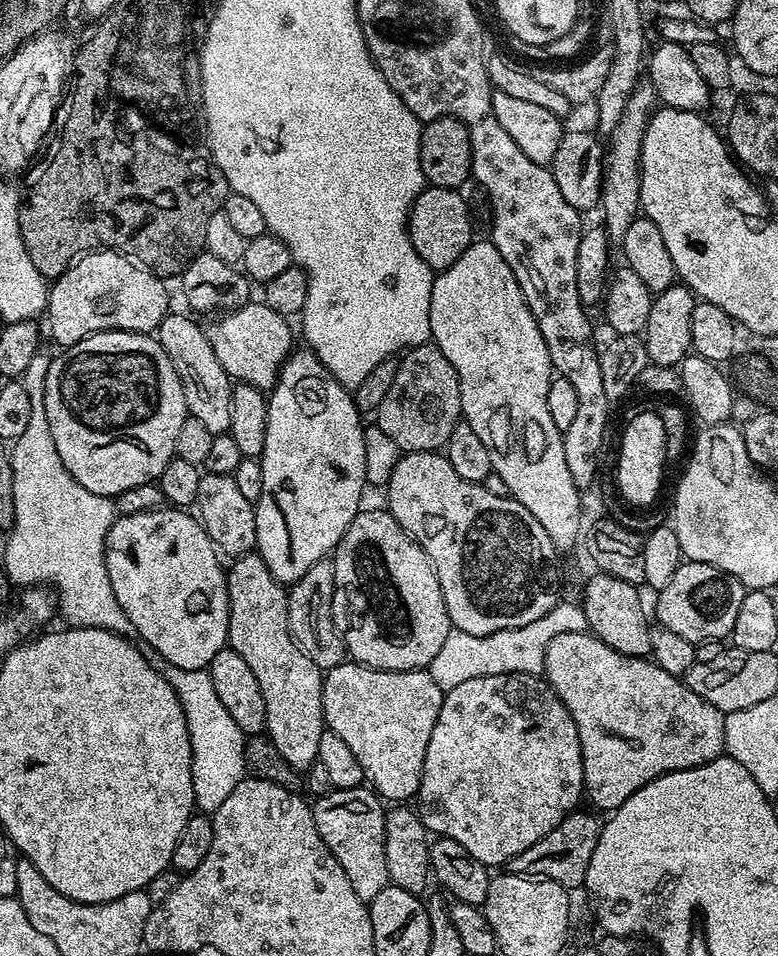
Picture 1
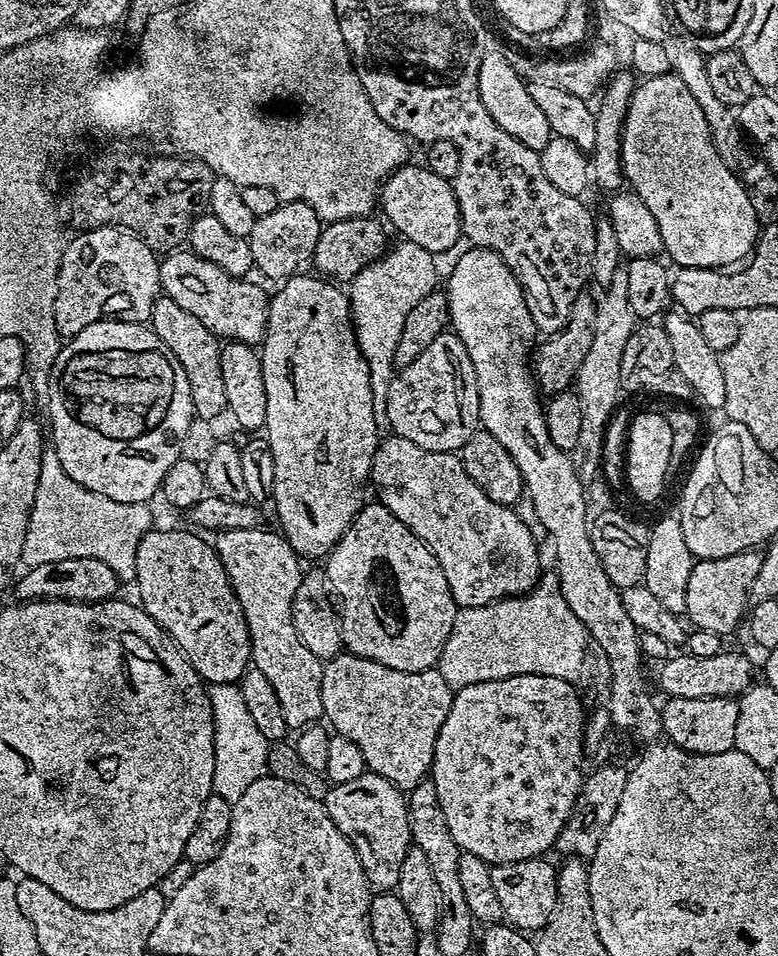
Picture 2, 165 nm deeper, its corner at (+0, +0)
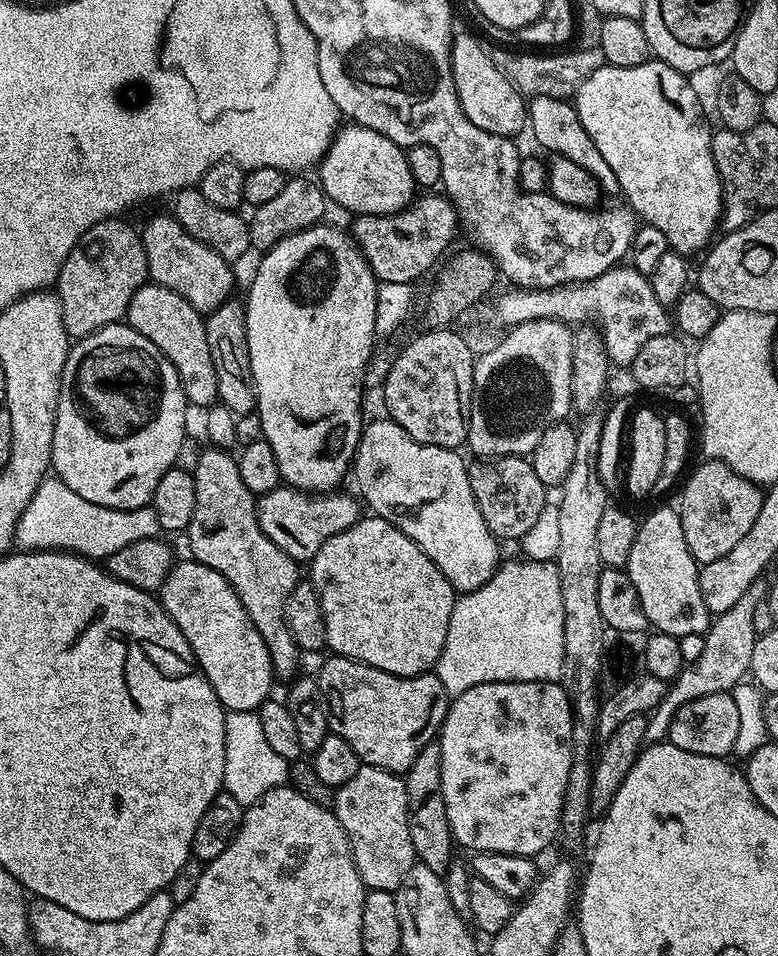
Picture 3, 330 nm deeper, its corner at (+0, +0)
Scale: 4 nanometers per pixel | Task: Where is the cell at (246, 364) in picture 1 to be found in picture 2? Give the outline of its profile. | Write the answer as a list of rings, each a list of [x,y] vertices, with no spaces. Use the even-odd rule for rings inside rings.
[[[173,250],[160,260],[160,287],[163,295],[170,297],[182,310],[194,314],[206,330],[210,330],[221,341],[235,342],[238,344],[259,345],[268,330],[268,302],[269,293],[264,293],[256,284],[251,284],[251,279],[230,276],[213,263],[206,262],[191,250]]]

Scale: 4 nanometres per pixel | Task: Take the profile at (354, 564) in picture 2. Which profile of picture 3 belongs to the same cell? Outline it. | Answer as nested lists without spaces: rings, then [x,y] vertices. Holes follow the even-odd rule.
[[[375,514],[365,515],[357,524],[350,526],[350,530],[342,530],[342,534],[334,534],[334,538],[330,538],[330,542],[326,542],[326,546],[322,546],[322,550],[318,550],[316,557],[310,561],[310,568],[312,568],[310,582],[316,587],[326,622],[324,642],[329,649],[332,647],[331,651],[335,655],[344,656],[348,660],[359,660],[362,664],[368,664],[372,668],[395,676],[422,676],[435,669],[438,658],[442,654],[442,646],[446,646],[446,630],[450,626],[450,614],[456,605],[458,593],[442,574],[442,570],[438,570],[438,566],[434,566],[431,558],[409,536],[402,534],[398,526],[394,526],[388,520]]]

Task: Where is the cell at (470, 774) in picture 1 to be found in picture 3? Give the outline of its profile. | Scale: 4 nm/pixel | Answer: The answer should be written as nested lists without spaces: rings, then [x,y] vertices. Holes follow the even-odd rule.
[[[535,680],[534,682],[490,682],[489,684],[479,684],[470,690],[463,692],[461,696],[455,697],[449,703],[448,712],[444,715],[444,723],[441,724],[438,733],[438,743],[442,750],[442,794],[446,798],[446,818],[450,822],[453,841],[464,848],[469,848],[469,853],[477,852],[497,852],[498,854],[514,854],[515,856],[527,856],[529,858],[539,857],[539,852],[543,848],[548,848],[552,844],[552,839],[560,832],[560,811],[564,805],[564,791],[566,790],[566,778],[570,774],[572,765],[572,703],[568,700],[568,694],[564,691],[563,683],[549,682],[547,680]]]

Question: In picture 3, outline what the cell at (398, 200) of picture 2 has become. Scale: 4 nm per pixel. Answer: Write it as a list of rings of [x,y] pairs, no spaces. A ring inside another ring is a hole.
[[[348,122],[337,131],[332,145],[320,159],[318,171],[318,183],[325,197],[356,216],[385,216],[401,212],[418,192],[405,149],[390,142],[386,134],[378,134],[378,130],[370,130],[361,124]]]

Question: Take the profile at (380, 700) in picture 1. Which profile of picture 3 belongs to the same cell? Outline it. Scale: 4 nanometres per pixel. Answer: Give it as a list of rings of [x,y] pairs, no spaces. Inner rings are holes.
[[[329,655],[329,660],[318,671],[322,698],[328,707],[328,726],[331,735],[346,738],[354,746],[354,754],[364,763],[397,774],[407,773],[418,758],[422,746],[437,739],[444,715],[448,712],[450,697],[442,682],[434,674],[422,676],[395,676],[362,664],[359,660],[348,660],[344,656]]]

